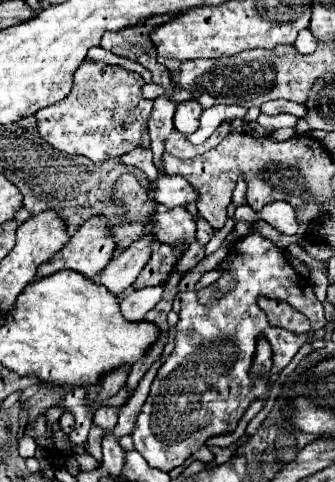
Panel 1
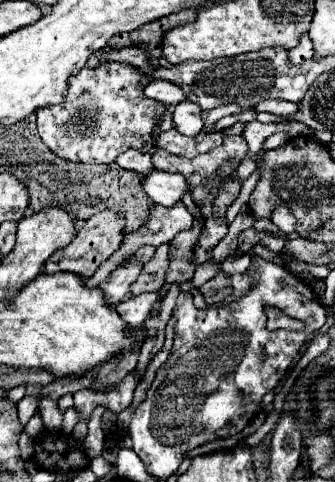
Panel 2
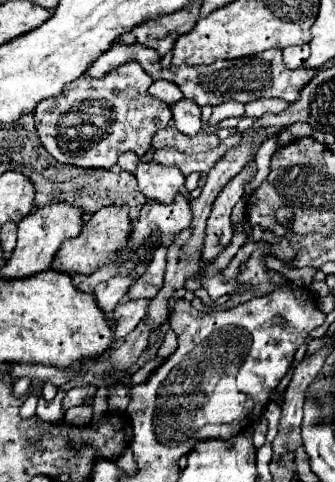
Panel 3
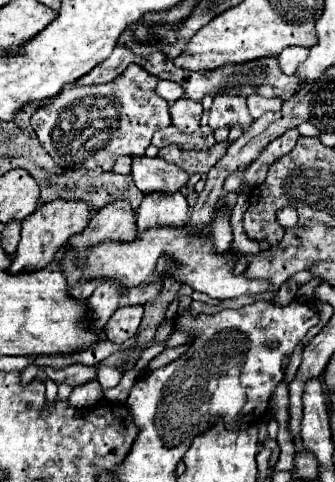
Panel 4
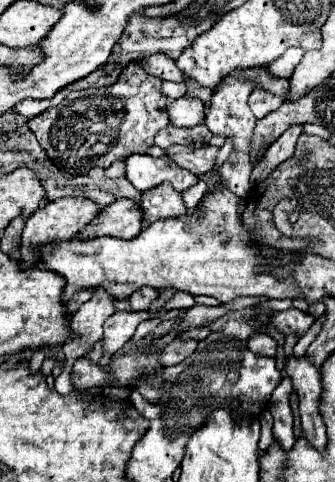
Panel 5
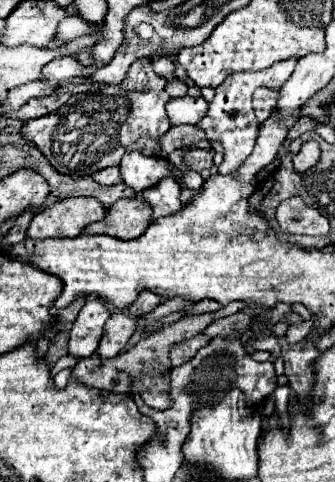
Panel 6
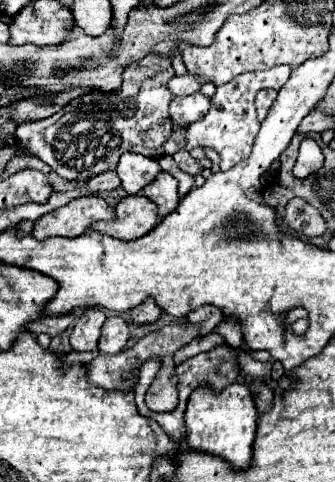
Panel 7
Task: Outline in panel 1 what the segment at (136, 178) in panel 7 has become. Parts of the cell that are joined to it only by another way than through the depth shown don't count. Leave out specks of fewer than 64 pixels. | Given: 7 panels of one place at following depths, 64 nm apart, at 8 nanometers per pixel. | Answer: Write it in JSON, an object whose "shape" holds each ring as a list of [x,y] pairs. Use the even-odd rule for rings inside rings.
{"shape":[[[160,176],[154,190],[154,200],[168,206],[188,206],[196,204],[196,188],[192,188],[182,176]]]}

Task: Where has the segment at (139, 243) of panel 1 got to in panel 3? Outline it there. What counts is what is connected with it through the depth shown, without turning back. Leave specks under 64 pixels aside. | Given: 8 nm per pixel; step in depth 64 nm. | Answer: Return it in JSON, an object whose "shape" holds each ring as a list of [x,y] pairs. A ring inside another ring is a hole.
{"shape":[[[130,272],[126,276],[120,276],[118,274],[118,276],[110,278],[108,282],[98,284],[96,290],[94,290],[94,296],[98,300],[98,306],[110,316],[112,310],[116,308],[116,304],[126,296],[126,292],[128,292],[128,288],[130,288],[130,284],[134,280],[136,280],[136,276],[132,276],[132,272]]]}

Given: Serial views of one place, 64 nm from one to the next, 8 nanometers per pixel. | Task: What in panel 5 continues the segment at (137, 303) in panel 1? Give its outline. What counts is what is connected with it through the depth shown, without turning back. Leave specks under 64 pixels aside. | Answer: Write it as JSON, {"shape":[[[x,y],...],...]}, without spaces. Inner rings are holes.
{"shape":[[[114,312],[104,324],[104,356],[112,356],[120,350],[134,336],[136,326],[146,318],[146,312]]]}

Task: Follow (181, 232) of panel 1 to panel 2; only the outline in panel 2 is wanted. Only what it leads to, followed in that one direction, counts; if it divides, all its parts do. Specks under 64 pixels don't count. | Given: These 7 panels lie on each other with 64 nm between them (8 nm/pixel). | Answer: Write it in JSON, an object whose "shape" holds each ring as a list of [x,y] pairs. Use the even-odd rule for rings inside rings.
{"shape":[[[182,202],[174,204],[172,208],[156,204],[150,210],[150,220],[140,230],[126,236],[126,244],[108,262],[104,262],[104,266],[100,266],[92,278],[84,280],[84,284],[98,286],[118,264],[124,262],[124,258],[132,256],[140,246],[144,246],[144,244],[152,244],[152,246],[170,244],[178,232],[192,228],[192,224],[194,224],[194,216],[186,210],[186,206]]]}

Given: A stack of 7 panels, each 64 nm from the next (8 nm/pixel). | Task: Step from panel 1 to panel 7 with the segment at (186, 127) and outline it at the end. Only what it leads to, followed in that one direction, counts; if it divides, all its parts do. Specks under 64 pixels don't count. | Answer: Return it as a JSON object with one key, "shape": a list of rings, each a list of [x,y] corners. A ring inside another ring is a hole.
{"shape":[[[196,92],[196,96],[176,96],[170,102],[170,118],[178,126],[188,126],[206,116],[210,108],[210,98]]]}

